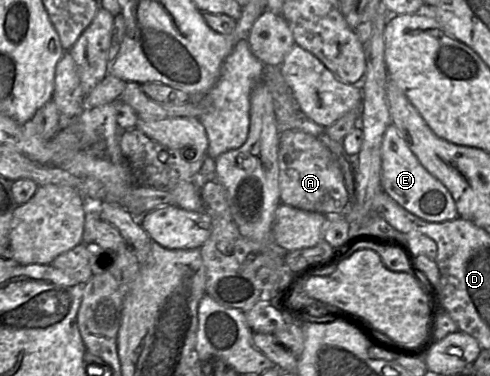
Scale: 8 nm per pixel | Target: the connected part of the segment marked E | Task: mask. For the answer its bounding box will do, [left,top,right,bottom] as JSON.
[381,124,458,222]

